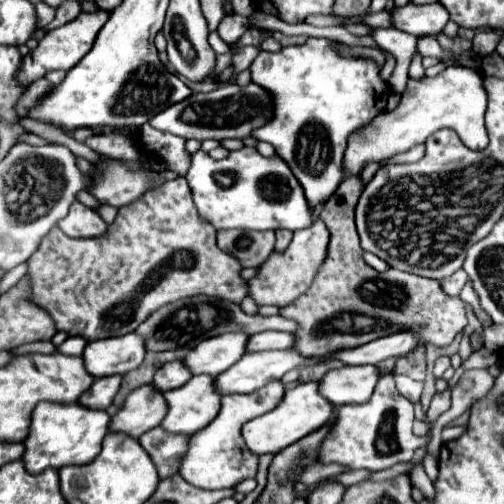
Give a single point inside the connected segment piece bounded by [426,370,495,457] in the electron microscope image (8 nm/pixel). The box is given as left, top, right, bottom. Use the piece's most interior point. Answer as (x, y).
(473, 384)

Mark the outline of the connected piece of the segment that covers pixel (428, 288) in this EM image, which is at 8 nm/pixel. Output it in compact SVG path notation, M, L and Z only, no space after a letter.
M359 175L345 177L319 215L331 233L327 257L309 291L281 309L283 317L299 323L295 333L295 351L303 357L329 355L333 351L359 347L399 331L417 333L421 345L431 343L437 347L447 347L455 335L467 327L465 303L459 297L447 295L439 281L397 271L393 267L379 273L363 261L363 249L359 245L353 219L363 187L365 185Z

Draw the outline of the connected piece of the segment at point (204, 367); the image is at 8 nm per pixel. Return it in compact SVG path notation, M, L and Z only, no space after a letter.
M223 333L203 339L195 349L191 349L191 353L187 353L185 363L189 365L193 375L205 373L217 377L247 353L247 341L247 333Z

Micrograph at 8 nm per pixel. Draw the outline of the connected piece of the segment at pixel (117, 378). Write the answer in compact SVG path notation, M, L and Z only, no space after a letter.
M109 375L109 377L95 379L95 383L81 395L79 403L89 409L107 409L113 401L115 393L119 391L121 379L123 379L123 375Z

